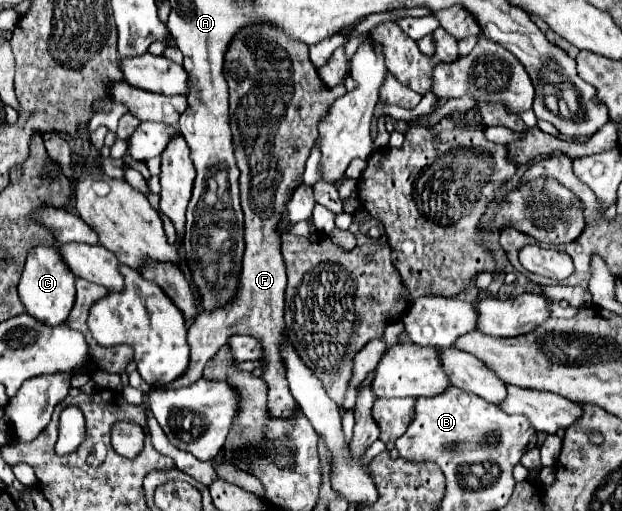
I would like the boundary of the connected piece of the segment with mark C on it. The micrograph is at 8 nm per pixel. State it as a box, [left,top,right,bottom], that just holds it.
[19,245,75,325]

